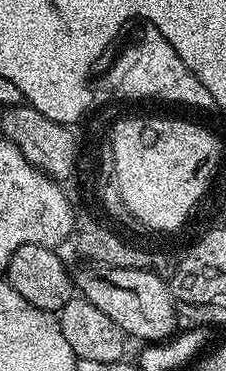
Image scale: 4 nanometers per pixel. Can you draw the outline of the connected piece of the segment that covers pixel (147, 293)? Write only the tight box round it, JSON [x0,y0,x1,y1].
[77,268,180,344]

